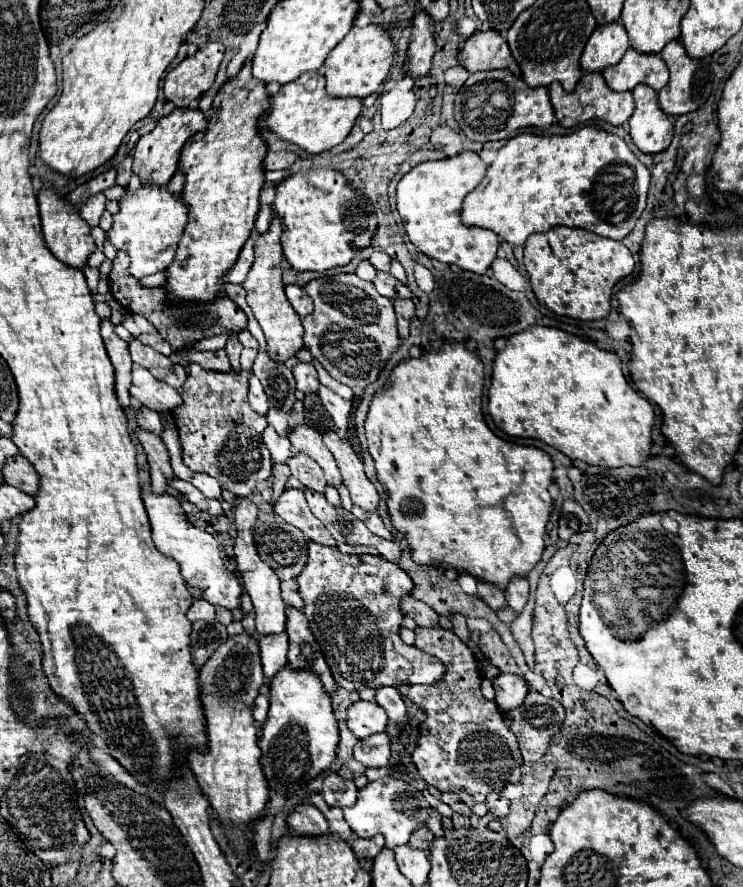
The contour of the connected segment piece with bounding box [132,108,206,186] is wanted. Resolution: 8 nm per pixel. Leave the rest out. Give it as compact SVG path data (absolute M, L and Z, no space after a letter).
M176 108L172 114L158 120L156 128L142 136L134 146L134 172L140 176L142 184L156 184L166 186L178 168L180 150L190 136L206 128L206 118L198 108Z

